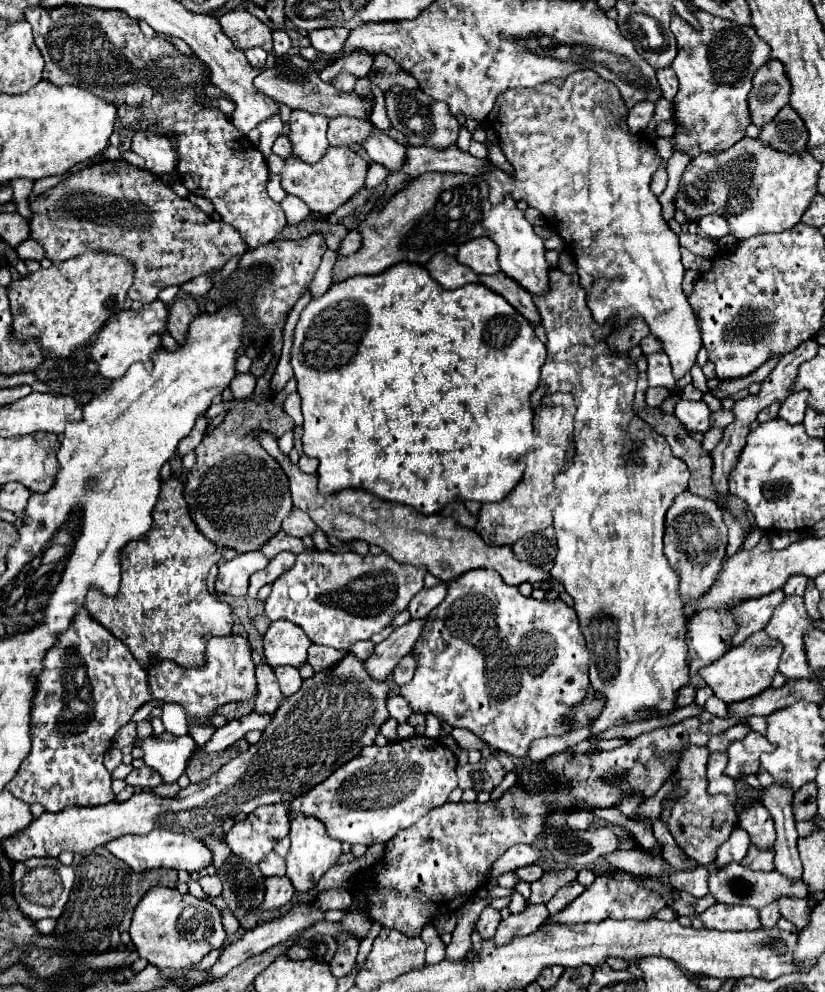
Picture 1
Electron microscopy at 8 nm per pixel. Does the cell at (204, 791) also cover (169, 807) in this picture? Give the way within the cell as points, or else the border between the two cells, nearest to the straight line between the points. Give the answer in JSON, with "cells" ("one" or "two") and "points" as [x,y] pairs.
{"cells":"one","points":[[171,807]]}

